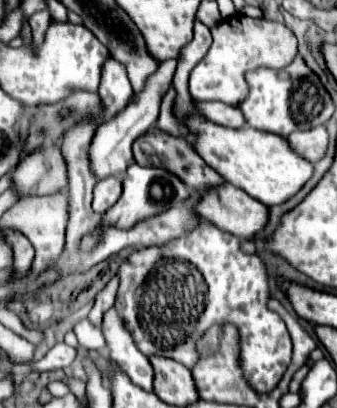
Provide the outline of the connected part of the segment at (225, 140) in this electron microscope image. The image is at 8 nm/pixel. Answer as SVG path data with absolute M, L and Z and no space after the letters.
M196 20L194 38L188 46L182 48L180 58L178 58L178 68L176 68L176 74L174 74L174 88L176 88L174 116L196 138L194 144L192 144L194 152L212 170L216 170L222 178L226 178L226 182L242 188L246 194L250 194L252 198L260 200L266 206L282 204L306 184L306 180L312 176L312 164L306 162L298 154L292 154L288 140L282 138L282 136L274 136L270 132L258 132L258 130L250 128L248 124L240 130L230 130L230 128L224 128L224 126L218 126L218 124L206 120L196 110L196 102L192 100L192 96L188 92L188 74L200 62L200 58L206 56L210 44L212 44L210 30Z

